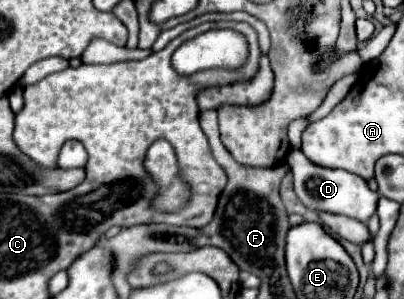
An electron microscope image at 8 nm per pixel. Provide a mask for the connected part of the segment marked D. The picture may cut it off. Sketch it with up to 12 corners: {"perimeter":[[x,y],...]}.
{"perimeter":[[289,151],[295,193],[307,209],[363,223],[379,195],[359,175]]}

